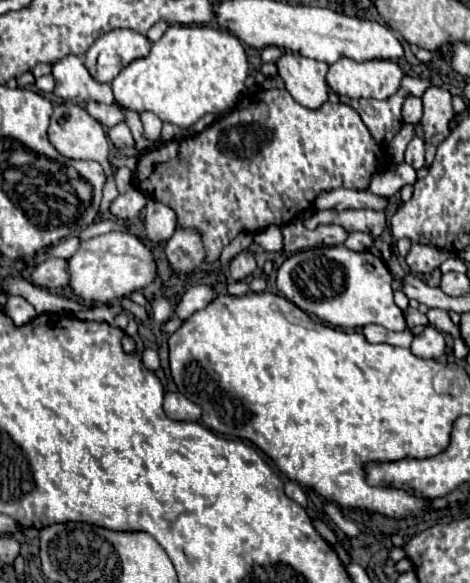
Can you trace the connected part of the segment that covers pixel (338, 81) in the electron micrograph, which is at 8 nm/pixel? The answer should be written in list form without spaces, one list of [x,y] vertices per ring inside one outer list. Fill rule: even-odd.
[[[338,60],[328,70],[328,86],[350,98],[390,98],[400,86],[402,70],[392,60]]]

